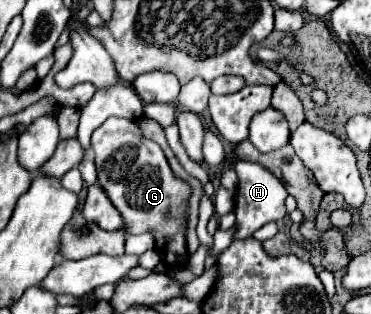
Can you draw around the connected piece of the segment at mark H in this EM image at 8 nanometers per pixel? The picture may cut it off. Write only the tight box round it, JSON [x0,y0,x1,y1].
[234,160,288,241]

